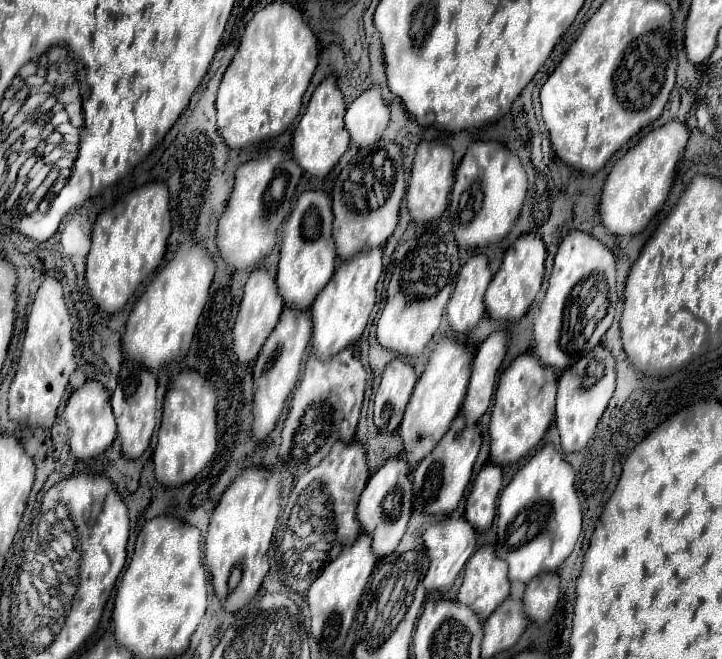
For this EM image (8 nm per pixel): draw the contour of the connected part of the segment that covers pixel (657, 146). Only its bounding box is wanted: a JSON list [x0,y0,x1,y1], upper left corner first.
[599,120,689,236]

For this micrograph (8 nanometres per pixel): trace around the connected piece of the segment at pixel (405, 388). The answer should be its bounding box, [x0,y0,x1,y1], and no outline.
[373,360,417,432]

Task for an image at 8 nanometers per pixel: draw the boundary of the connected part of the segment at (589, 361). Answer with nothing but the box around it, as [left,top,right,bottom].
[555,346,615,454]

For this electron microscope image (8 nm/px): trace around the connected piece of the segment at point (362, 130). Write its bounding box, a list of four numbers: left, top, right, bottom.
[345,86,389,148]

